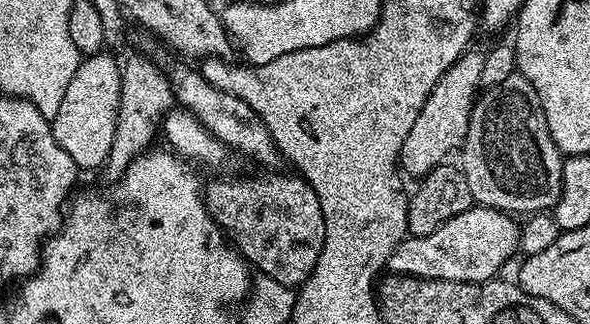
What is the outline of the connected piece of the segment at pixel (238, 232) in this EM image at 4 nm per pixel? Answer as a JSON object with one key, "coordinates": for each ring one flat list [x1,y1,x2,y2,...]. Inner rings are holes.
{"coordinates":[[269,171,266,177,233,177,230,181,213,181,204,186,205,206,213,216,213,220,227,234,228,240,248,264,253,264,260,274,275,279,290,287,299,287,311,275,315,263,319,259,319,251,323,251,325,238,325,220,323,207,319,207,319,195,304,177,292,175,288,177,282,171]]}

